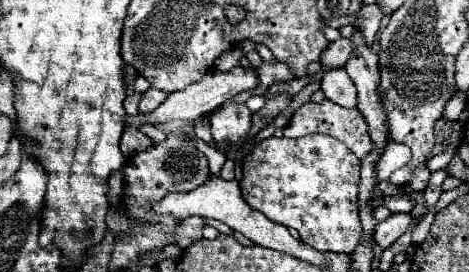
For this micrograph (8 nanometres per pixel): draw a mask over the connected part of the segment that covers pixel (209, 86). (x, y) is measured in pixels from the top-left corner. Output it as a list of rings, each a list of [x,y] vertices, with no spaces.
[[[234,67],[234,69],[228,71],[228,73],[222,73],[222,71],[214,71],[214,73],[212,73],[212,71],[208,71],[208,73],[204,75],[204,79],[200,79],[200,81],[188,85],[184,91],[174,91],[154,113],[150,113],[150,115],[138,113],[136,117],[128,117],[128,123],[126,123],[126,125],[128,125],[128,127],[138,127],[138,123],[140,123],[142,119],[148,121],[148,123],[154,123],[154,121],[164,123],[164,121],[174,121],[174,119],[194,121],[194,119],[198,119],[200,115],[204,115],[204,113],[214,111],[216,107],[220,107],[226,99],[232,99],[234,95],[238,95],[238,93],[242,93],[242,91],[252,91],[256,85],[258,85],[258,75],[256,75],[254,67],[250,67],[250,69]]]

